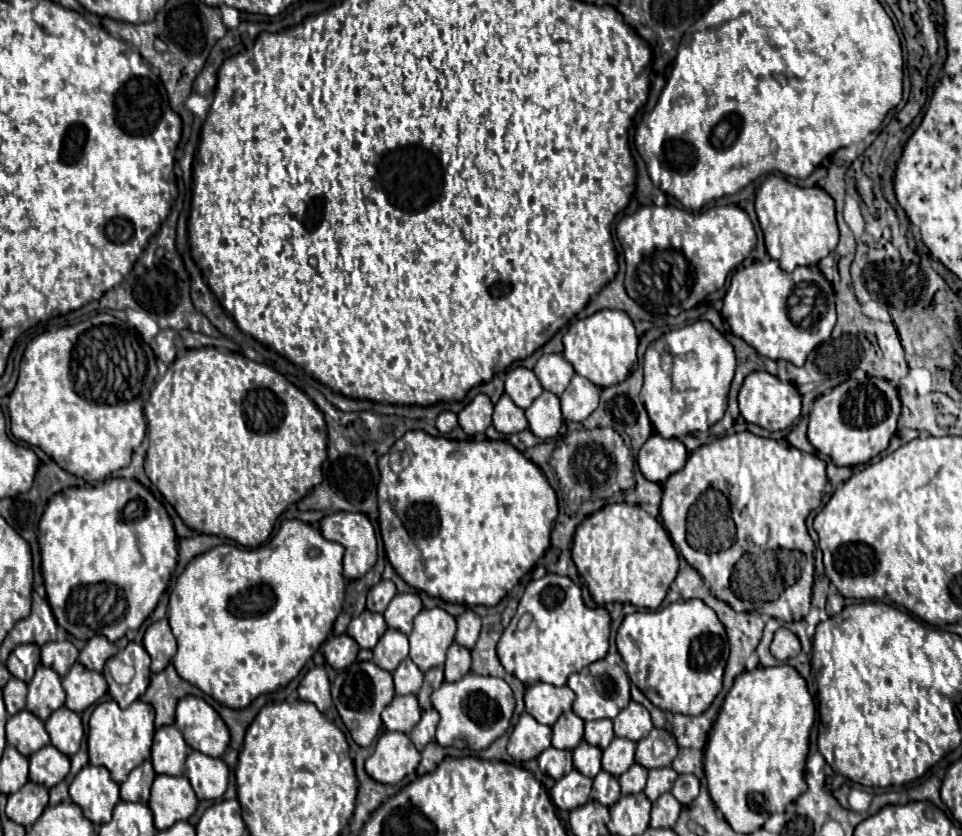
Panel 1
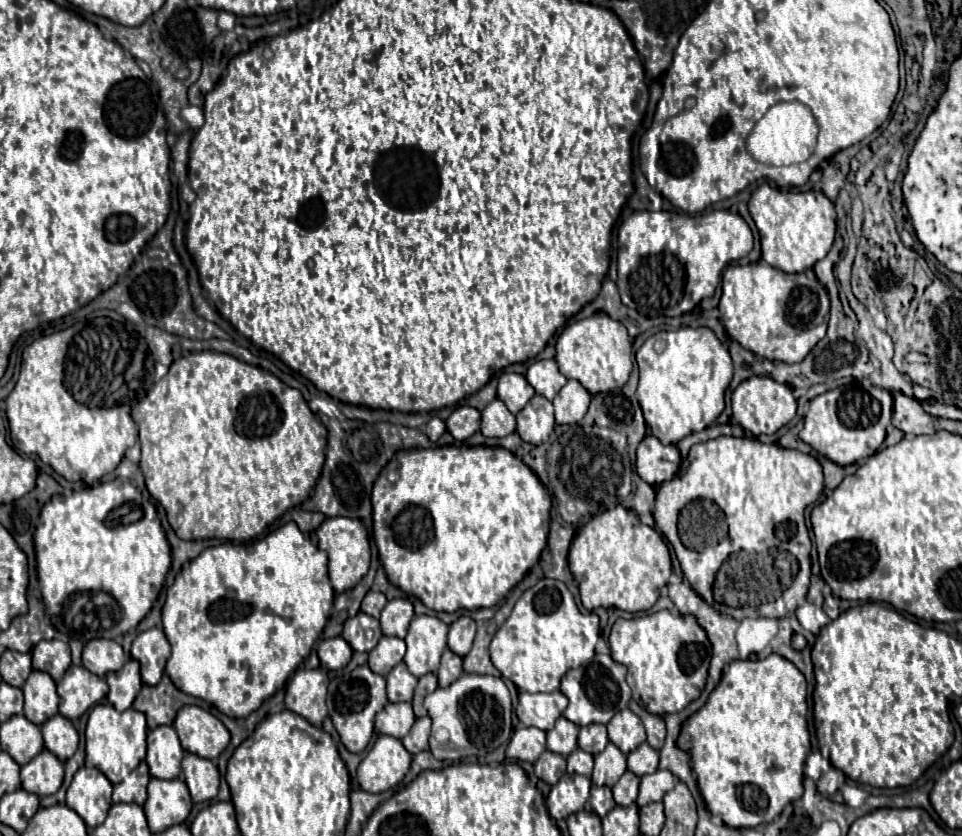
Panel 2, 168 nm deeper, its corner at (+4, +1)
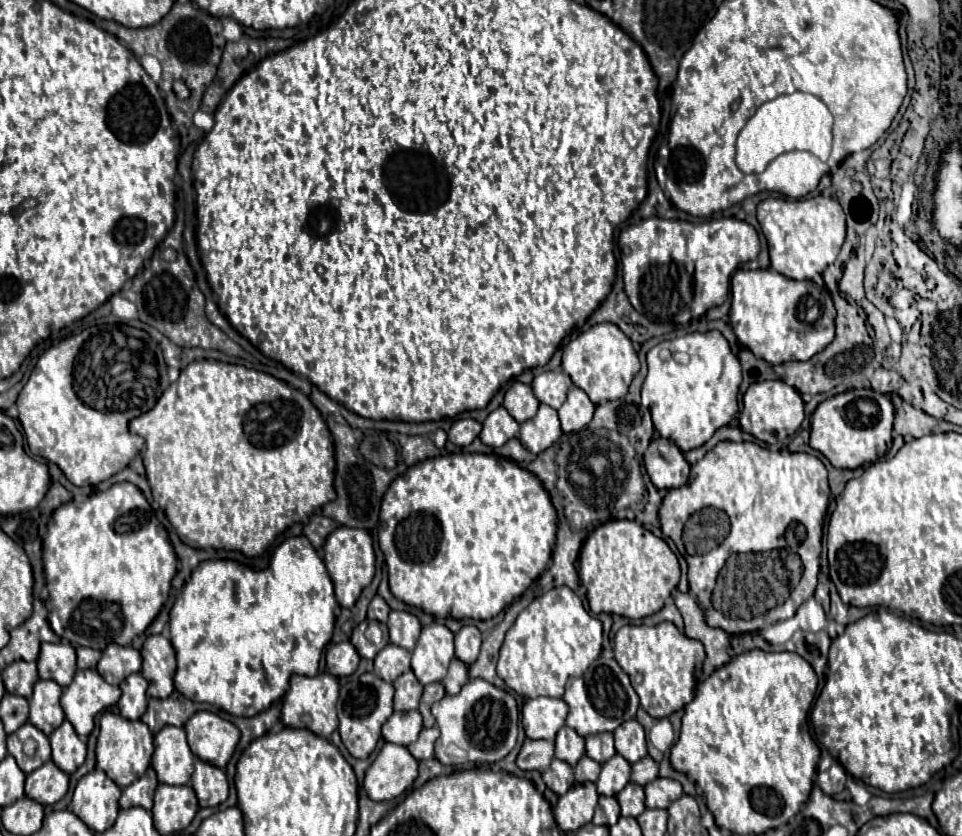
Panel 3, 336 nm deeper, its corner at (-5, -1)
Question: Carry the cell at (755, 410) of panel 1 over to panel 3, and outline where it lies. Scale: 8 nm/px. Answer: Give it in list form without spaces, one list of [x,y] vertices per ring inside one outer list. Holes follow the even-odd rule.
[[[765,380],[765,382],[751,384],[743,396],[743,410],[739,414],[739,422],[745,432],[749,432],[761,442],[767,442],[767,444],[781,442],[787,436],[795,434],[795,430],[803,422],[801,394],[793,386],[785,384],[783,380]]]

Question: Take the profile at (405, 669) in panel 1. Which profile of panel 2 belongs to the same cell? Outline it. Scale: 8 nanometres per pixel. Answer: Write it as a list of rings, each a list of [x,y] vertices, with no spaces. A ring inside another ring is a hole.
[[[400,662],[388,676],[388,700],[390,702],[410,702],[412,696],[414,696],[414,688],[416,688],[416,682],[418,678],[412,676],[406,668],[404,662]]]

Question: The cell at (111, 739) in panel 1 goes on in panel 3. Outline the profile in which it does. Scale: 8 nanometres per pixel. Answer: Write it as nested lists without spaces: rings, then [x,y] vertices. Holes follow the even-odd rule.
[[[103,712],[99,722],[99,738],[96,745],[96,768],[103,770],[119,788],[133,784],[149,768],[153,756],[153,734],[141,720],[125,720],[119,714]]]

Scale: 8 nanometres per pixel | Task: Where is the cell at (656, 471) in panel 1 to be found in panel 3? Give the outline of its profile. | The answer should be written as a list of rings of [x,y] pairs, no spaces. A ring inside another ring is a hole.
[[[665,438],[651,440],[645,452],[645,468],[659,490],[681,488],[689,478],[689,462],[683,452]]]

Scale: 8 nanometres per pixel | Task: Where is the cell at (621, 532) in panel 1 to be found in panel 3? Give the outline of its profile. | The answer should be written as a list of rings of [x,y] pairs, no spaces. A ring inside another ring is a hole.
[[[611,520],[595,528],[595,532],[585,540],[579,554],[579,580],[587,588],[589,608],[599,614],[619,614],[631,620],[639,620],[659,612],[665,600],[671,596],[679,582],[679,562],[663,538],[657,538],[653,532],[645,530],[633,520]]]

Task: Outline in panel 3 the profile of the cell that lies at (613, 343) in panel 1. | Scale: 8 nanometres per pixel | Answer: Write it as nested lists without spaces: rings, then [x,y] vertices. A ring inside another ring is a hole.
[[[595,324],[563,348],[561,368],[593,404],[601,404],[625,396],[633,376],[637,374],[639,358],[631,340],[615,324]]]

